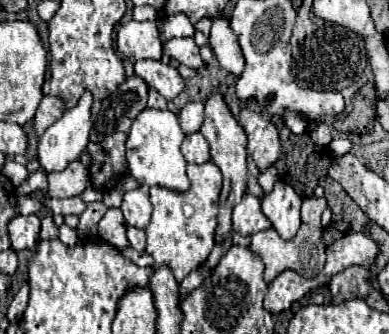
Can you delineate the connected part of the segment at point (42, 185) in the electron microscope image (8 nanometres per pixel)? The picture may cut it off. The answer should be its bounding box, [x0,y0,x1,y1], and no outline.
[17,171,47,195]

